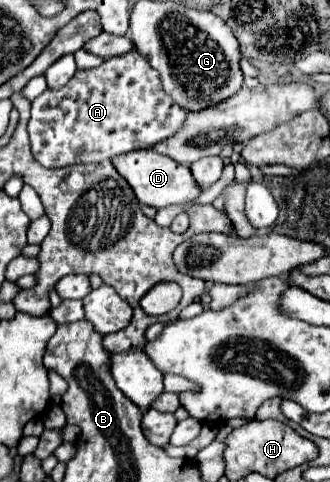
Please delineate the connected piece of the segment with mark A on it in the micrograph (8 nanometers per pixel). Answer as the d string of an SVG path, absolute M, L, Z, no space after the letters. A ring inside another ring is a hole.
M138 51L106 59L100 67L76 71L62 89L46 89L32 101L32 117L28 123L32 153L44 167L66 167L74 163L100 163L104 159L124 155L136 149L148 149L168 139L182 127L186 111L162 89L160 75Z

